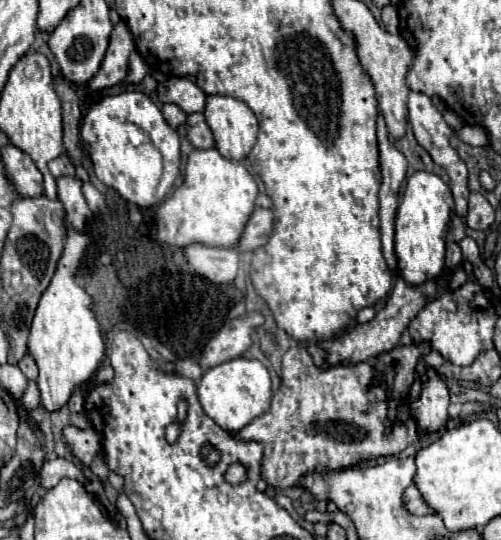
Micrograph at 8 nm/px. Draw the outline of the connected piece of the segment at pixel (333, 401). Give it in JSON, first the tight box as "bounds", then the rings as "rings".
{"bounds":[237,345,409,489],"rings":[[[293,345],[283,355],[281,387],[273,395],[271,409],[237,433],[239,439],[261,441],[265,445],[263,471],[261,471],[263,479],[275,489],[289,489],[289,487],[299,487],[299,479],[313,471],[327,473],[327,471],[347,469],[359,461],[401,453],[409,445],[407,429],[405,425],[395,423],[391,435],[385,439],[385,425],[383,425],[387,417],[385,391],[383,387],[375,387],[373,391],[367,391],[367,383],[371,383],[371,379],[373,379],[373,369],[367,363],[357,363],[353,367],[337,365],[327,371],[321,371],[311,361],[311,355],[307,353],[305,345]]]}

